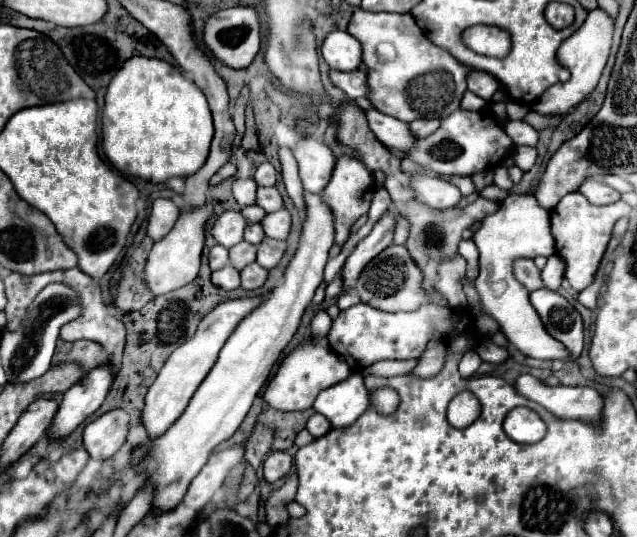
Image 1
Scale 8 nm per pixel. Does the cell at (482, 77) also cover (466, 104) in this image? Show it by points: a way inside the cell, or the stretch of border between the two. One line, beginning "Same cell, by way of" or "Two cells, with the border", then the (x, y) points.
Two cells, with the border (468, 89), (471, 92), (473, 92), (473, 94), (479, 96), (479, 98), (486, 100), (488, 103)

